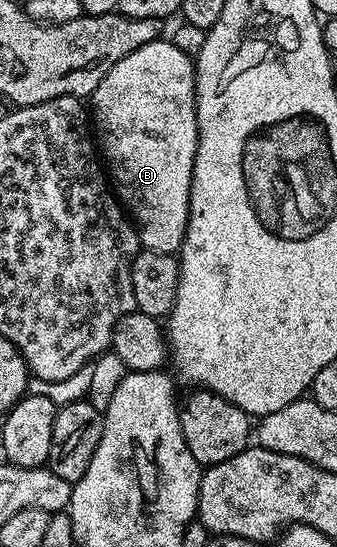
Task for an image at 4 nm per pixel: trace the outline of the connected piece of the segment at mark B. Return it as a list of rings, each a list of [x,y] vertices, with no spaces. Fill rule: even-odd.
[[[160,37],[136,49],[136,53],[128,53],[124,61],[116,61],[116,65],[104,73],[104,81],[96,85],[92,96],[96,143],[108,168],[113,190],[138,232],[139,244],[152,253],[177,256],[190,220],[192,169],[198,144],[194,65],[191,55],[180,50],[173,41],[165,43],[165,38]]]

